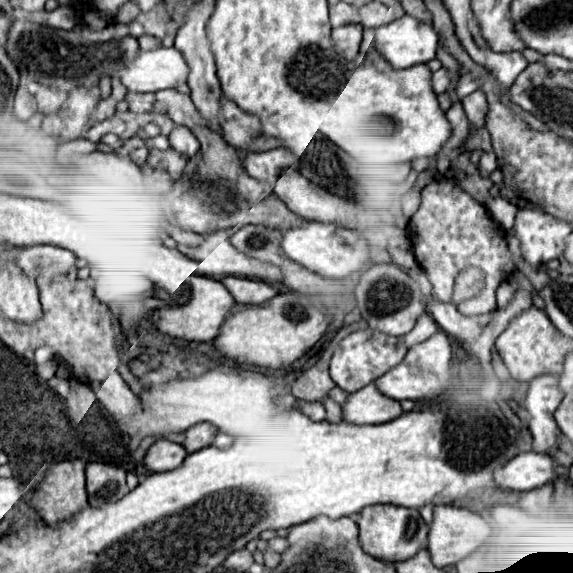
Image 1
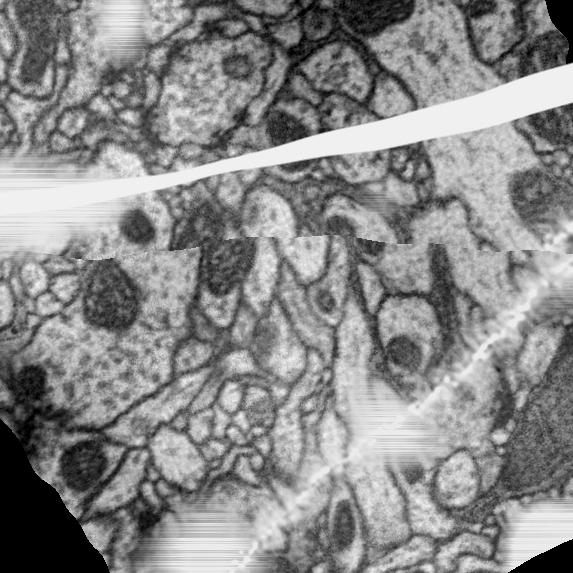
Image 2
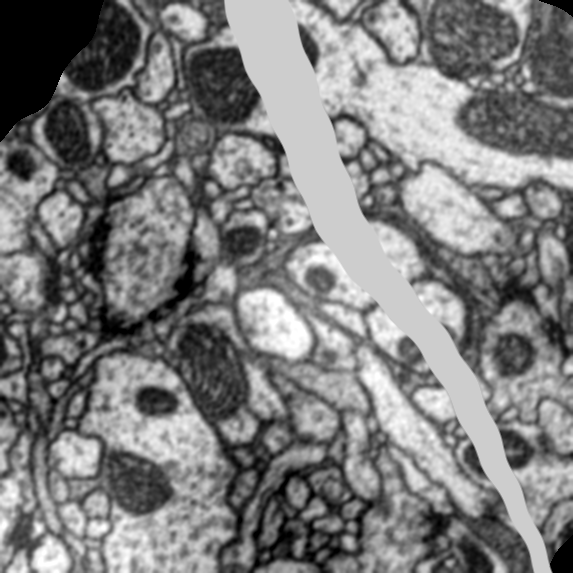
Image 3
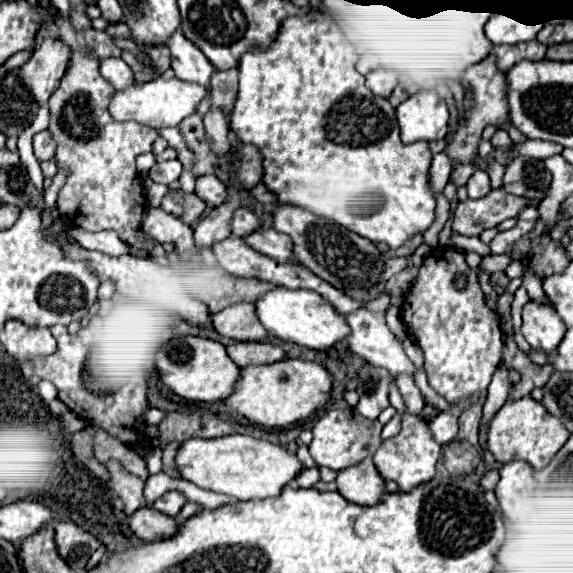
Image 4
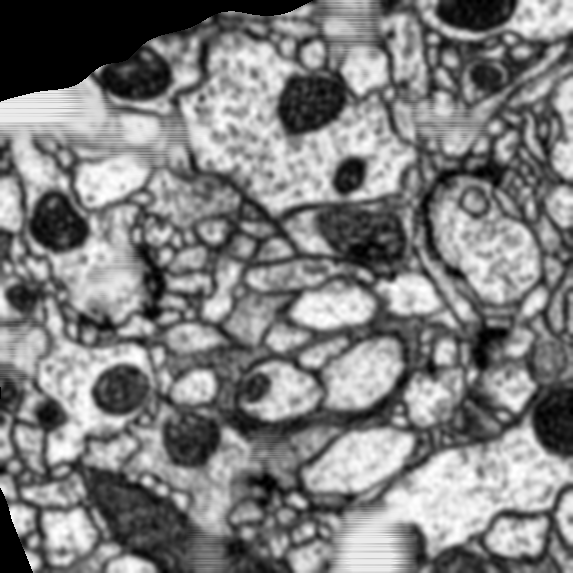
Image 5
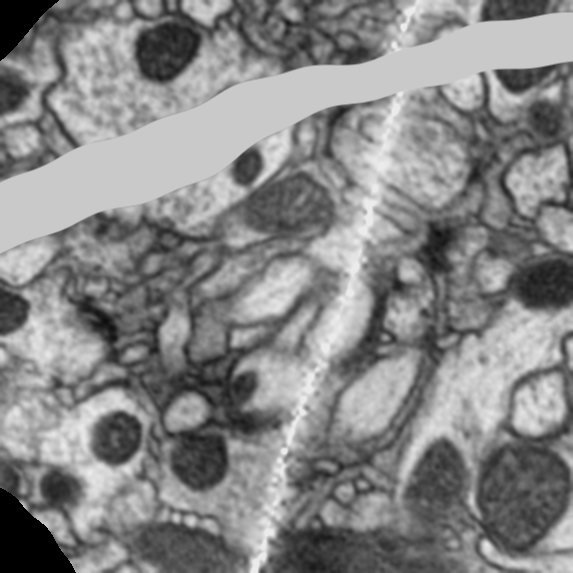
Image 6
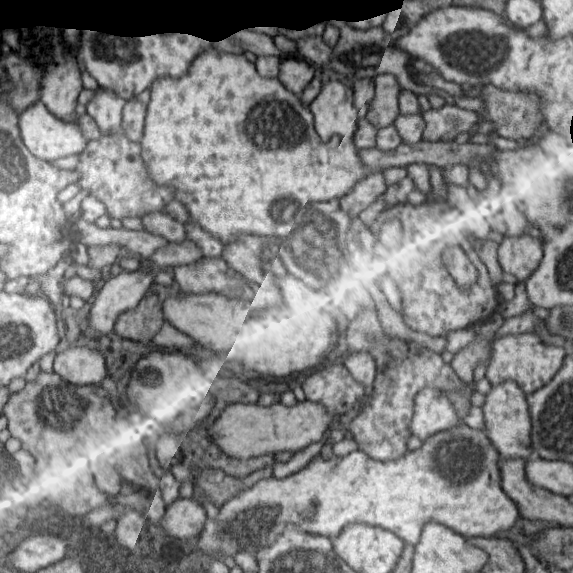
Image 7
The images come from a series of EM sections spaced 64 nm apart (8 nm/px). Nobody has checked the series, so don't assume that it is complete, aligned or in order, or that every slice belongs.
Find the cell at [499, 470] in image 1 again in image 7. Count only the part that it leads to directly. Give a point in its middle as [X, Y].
[560, 477]

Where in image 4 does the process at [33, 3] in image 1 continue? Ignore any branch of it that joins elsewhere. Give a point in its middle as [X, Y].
[44, 73]

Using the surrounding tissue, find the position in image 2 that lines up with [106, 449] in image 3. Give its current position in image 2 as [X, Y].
[71, 244]

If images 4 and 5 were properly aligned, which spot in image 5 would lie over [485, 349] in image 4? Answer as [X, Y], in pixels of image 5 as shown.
[523, 251]

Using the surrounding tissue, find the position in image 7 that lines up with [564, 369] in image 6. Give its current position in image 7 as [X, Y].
[409, 546]

